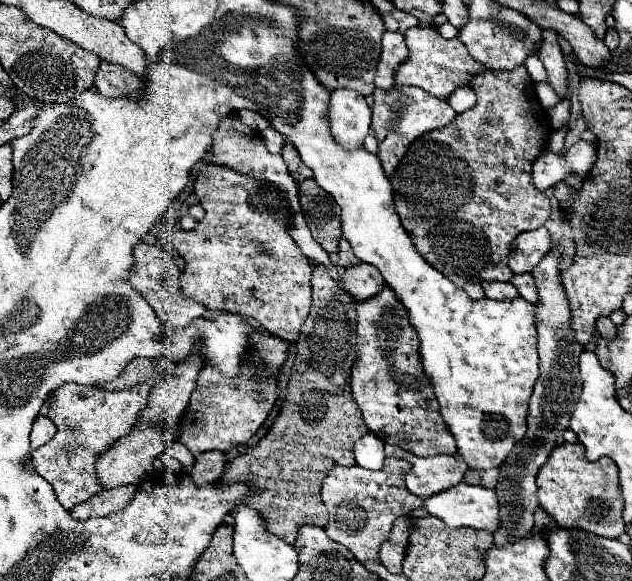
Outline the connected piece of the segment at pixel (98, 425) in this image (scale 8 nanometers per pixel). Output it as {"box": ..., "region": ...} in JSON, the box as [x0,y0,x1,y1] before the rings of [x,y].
{"box":[32,383,150,509],"region":[[[66,383],[52,393],[48,417],[56,423],[58,431],[54,439],[32,451],[32,463],[34,469],[54,487],[54,493],[64,509],[72,509],[76,503],[84,503],[92,495],[106,489],[96,475],[96,459],[100,459],[100,455],[112,443],[132,429],[140,411],[148,403],[150,389],[150,383],[142,383],[124,391],[106,391],[78,383]]]}

